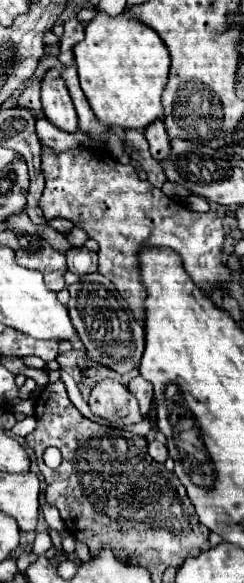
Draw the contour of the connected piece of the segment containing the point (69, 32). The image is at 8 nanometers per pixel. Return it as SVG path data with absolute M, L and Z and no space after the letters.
M76 17L68 19L64 23L64 35L60 39L60 51L72 49L82 39L84 39L84 23L80 23Z

